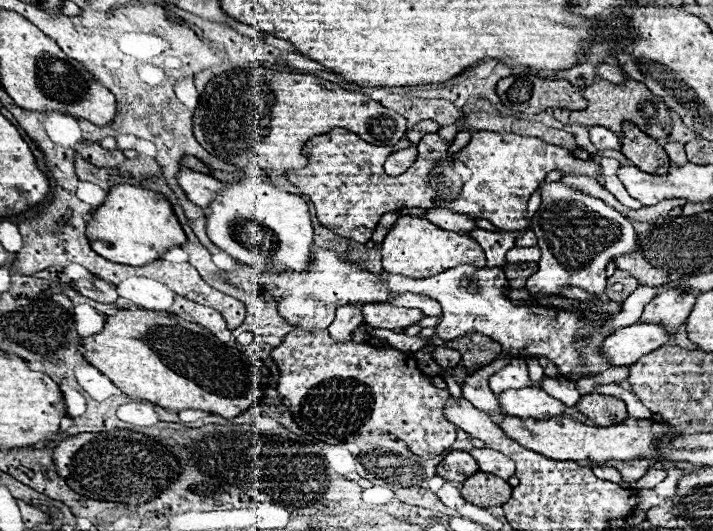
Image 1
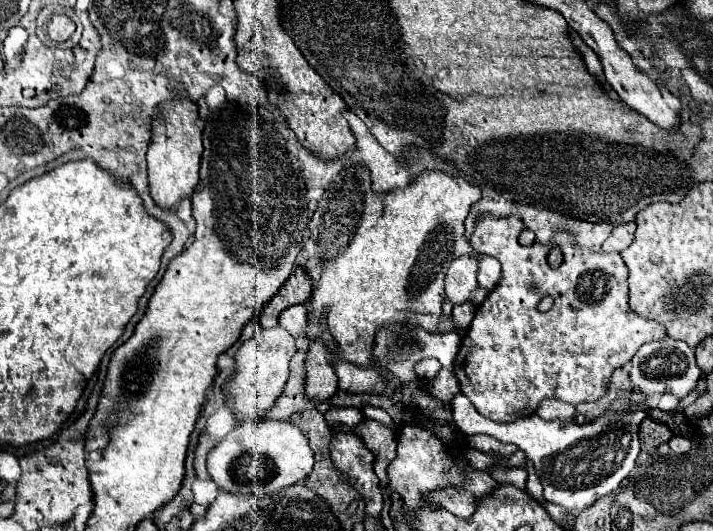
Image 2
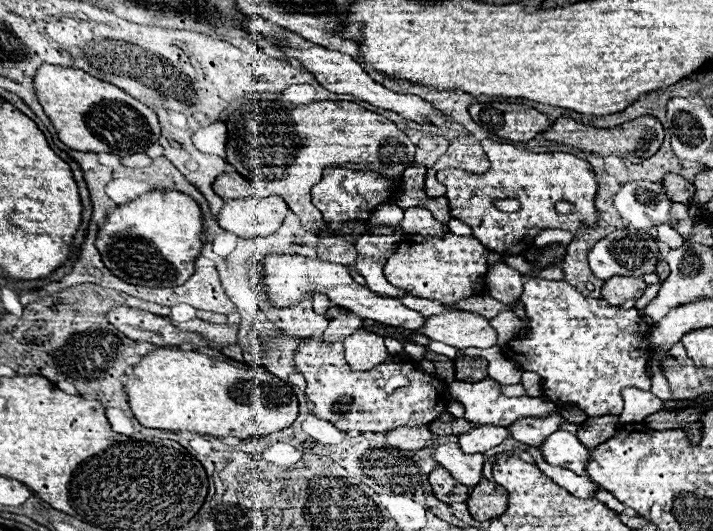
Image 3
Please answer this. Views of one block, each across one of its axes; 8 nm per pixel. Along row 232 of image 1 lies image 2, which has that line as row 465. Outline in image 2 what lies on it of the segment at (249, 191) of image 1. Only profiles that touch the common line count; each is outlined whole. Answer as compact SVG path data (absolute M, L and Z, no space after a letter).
M254 418L236 426L210 454L208 472L218 488L228 492L250 492L264 496L306 480L314 466L308 438L288 420Z

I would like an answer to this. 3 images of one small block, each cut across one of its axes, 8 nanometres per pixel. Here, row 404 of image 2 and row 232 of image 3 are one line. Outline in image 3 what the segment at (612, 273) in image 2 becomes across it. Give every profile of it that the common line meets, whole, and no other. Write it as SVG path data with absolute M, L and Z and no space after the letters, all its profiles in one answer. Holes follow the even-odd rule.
M490 138L482 140L482 148L490 150L490 170L484 174L474 174L474 172L466 172L461 169L446 169L437 172L437 179L446 186L446 197L448 199L450 214L452 218L458 218L466 224L472 226L474 230L474 238L478 238L480 244L484 244L488 250L492 252L500 252L500 254L524 254L530 246L532 240L538 232L542 232L542 228L568 228L574 234L578 232L580 224L586 222L588 226L596 224L596 210L594 210L594 198L596 198L596 178L594 172L590 168L590 164L586 160L576 158L574 154L566 154L566 152L550 152L550 154L534 154L528 150L518 150L512 144L500 144L494 142ZM504 198L516 198L520 200L522 208L518 212L502 212L494 206L496 200L504 200ZM558 200L570 202L574 206L572 212L568 214L560 214L556 212L554 204Z

